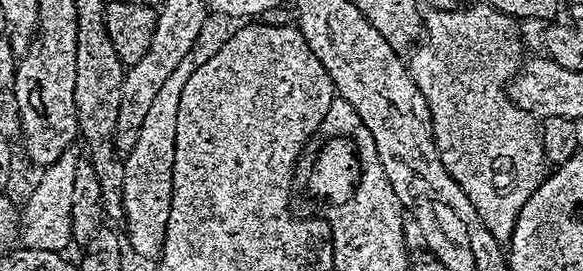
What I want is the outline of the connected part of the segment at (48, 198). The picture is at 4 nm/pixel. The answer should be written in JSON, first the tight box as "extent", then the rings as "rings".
{"extent":[19,147,79,253],"rings":[[[76,147],[68,148],[66,152],[58,158],[55,163],[43,168],[41,177],[37,180],[37,185],[33,188],[33,193],[29,196],[29,201],[25,204],[25,209],[19,212],[19,239],[20,243],[27,248],[38,248],[39,250],[51,250],[52,252],[64,253],[65,247],[73,244],[71,234],[71,193],[75,187],[75,166],[79,162]]]}

